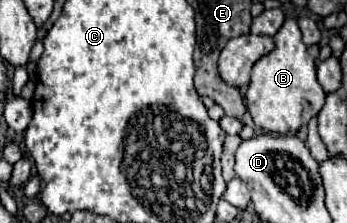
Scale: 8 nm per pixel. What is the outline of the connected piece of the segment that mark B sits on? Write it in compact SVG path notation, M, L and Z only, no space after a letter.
M285 19L283 27L277 31L275 49L261 57L253 71L251 83L247 89L247 111L251 113L257 127L265 133L279 133L279 135L293 135L301 131L303 123L307 125L311 117L315 117L323 103L325 93L317 81L317 67L313 57L309 57L305 43L301 41L301 31L295 19Z

